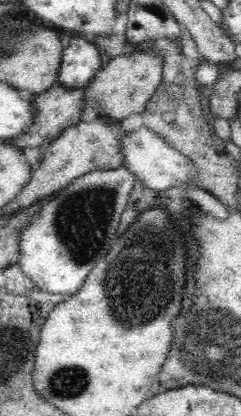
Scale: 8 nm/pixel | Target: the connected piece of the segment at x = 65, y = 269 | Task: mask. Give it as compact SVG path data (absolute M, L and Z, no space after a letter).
M125 166L95 170L51 195L19 233L18 264L35 286L62 298L80 290L95 264L111 251L111 241L135 181Z

